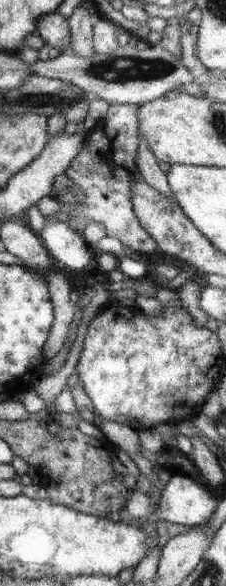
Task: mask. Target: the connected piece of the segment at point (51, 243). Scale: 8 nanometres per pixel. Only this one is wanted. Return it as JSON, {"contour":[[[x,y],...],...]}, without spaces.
{"contour":[[[45,222],[39,236],[52,257],[65,267],[79,271],[91,263],[93,250],[82,234],[71,229],[67,223]]]}

